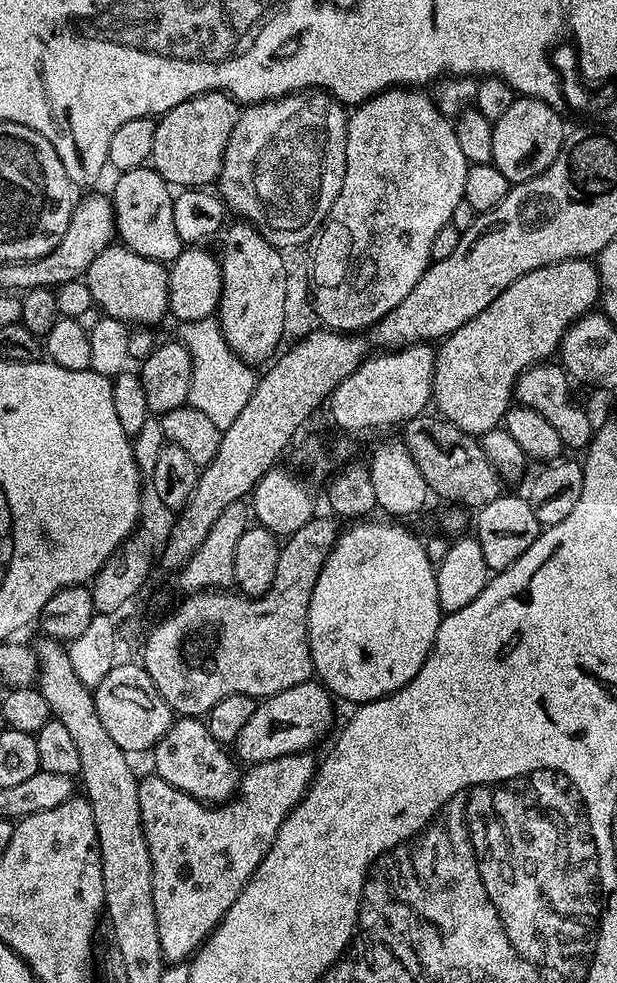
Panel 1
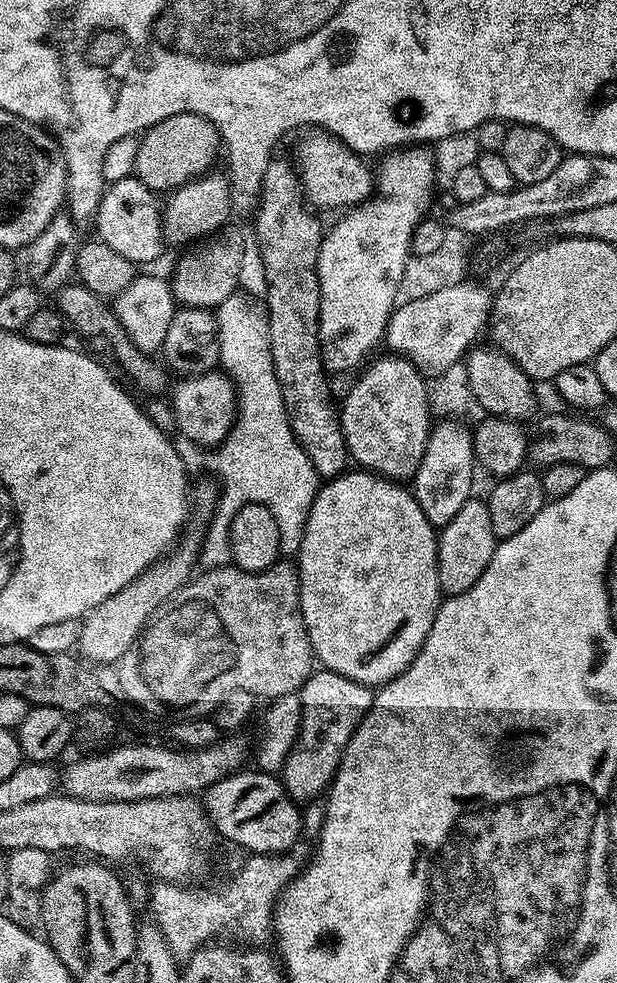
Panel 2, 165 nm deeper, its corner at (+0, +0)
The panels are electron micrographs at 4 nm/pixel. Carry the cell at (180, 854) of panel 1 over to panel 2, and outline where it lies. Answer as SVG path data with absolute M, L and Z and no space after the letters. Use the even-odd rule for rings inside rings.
M327 670L313 671L300 687L300 733L296 746L284 759L282 783L289 796L297 802L312 802L325 795L340 765L342 754L372 705L373 689L354 682L342 674Z

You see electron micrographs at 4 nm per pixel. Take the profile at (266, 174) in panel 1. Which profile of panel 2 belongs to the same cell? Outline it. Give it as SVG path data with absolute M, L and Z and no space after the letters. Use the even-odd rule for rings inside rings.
M323 130L313 131L313 136L308 136L296 148L296 160L294 159L294 168L299 175L299 182L302 185L303 195L306 197L309 205L317 204L320 208L340 208L347 209L349 206L355 206L364 203L374 192L374 172L370 167L367 168L365 161L357 157L355 152L336 139L335 136Z

